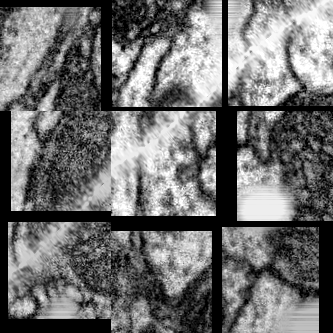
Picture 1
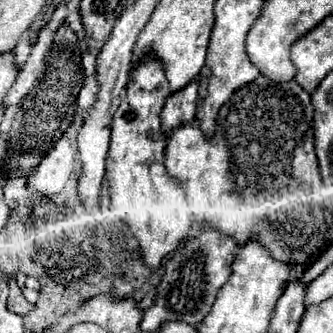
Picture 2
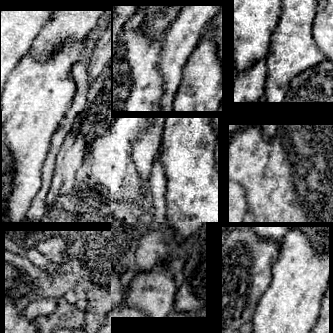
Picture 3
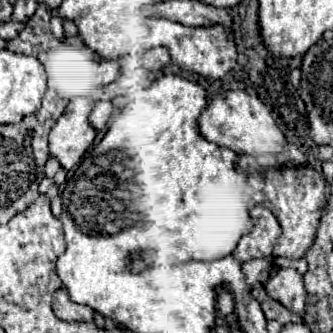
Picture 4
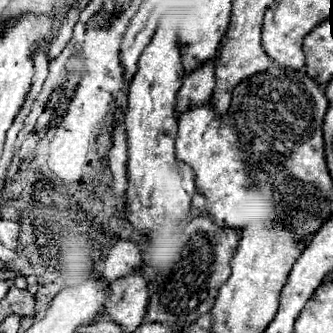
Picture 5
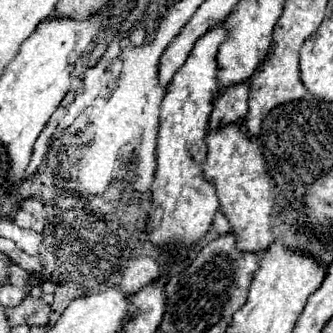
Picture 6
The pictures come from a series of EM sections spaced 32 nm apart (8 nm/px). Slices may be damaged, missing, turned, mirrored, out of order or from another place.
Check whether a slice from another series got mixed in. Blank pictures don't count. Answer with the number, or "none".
4

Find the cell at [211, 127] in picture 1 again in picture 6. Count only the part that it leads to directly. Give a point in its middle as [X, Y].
[232, 104]

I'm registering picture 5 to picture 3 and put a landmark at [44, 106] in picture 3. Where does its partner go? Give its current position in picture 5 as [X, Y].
[1, 89]

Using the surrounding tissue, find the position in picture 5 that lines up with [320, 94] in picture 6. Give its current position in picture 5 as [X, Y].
[286, 61]

